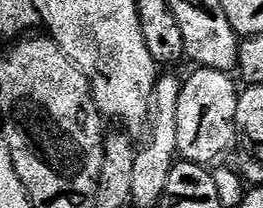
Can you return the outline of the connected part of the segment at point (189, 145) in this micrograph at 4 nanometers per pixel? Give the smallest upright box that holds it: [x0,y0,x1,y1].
[176,67,240,164]

